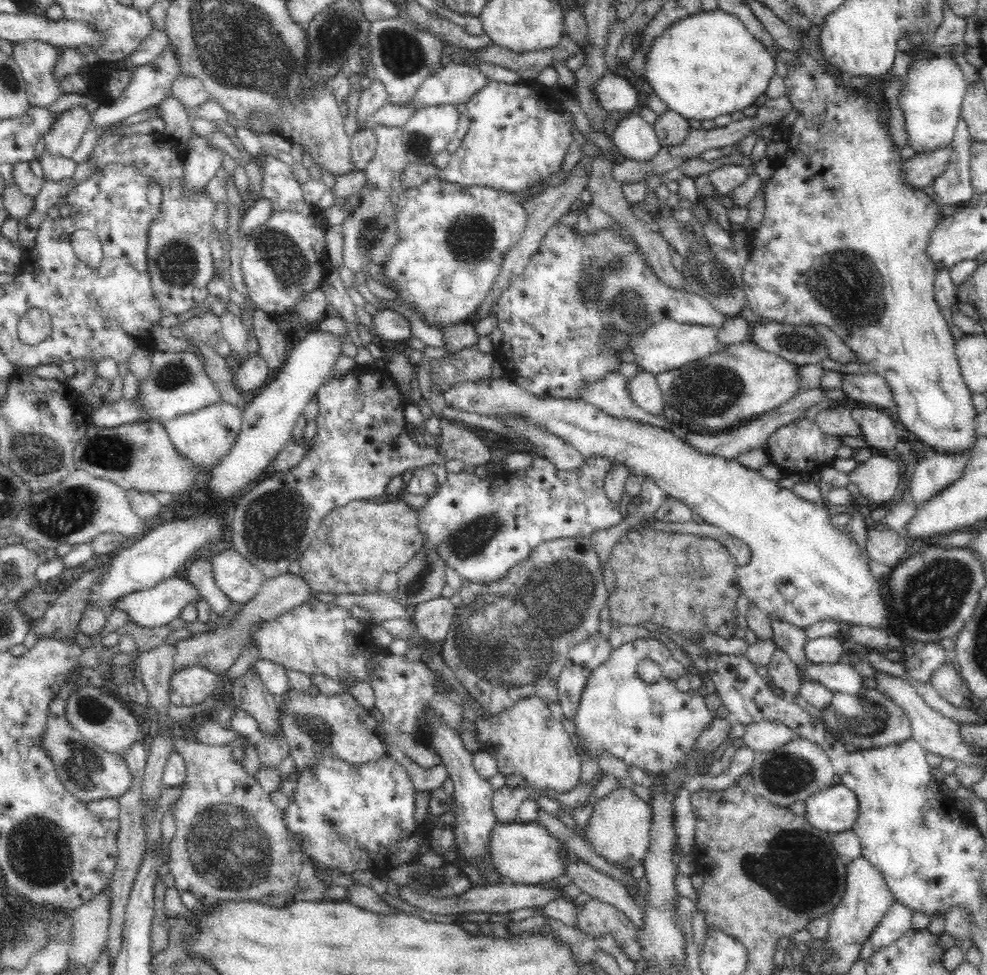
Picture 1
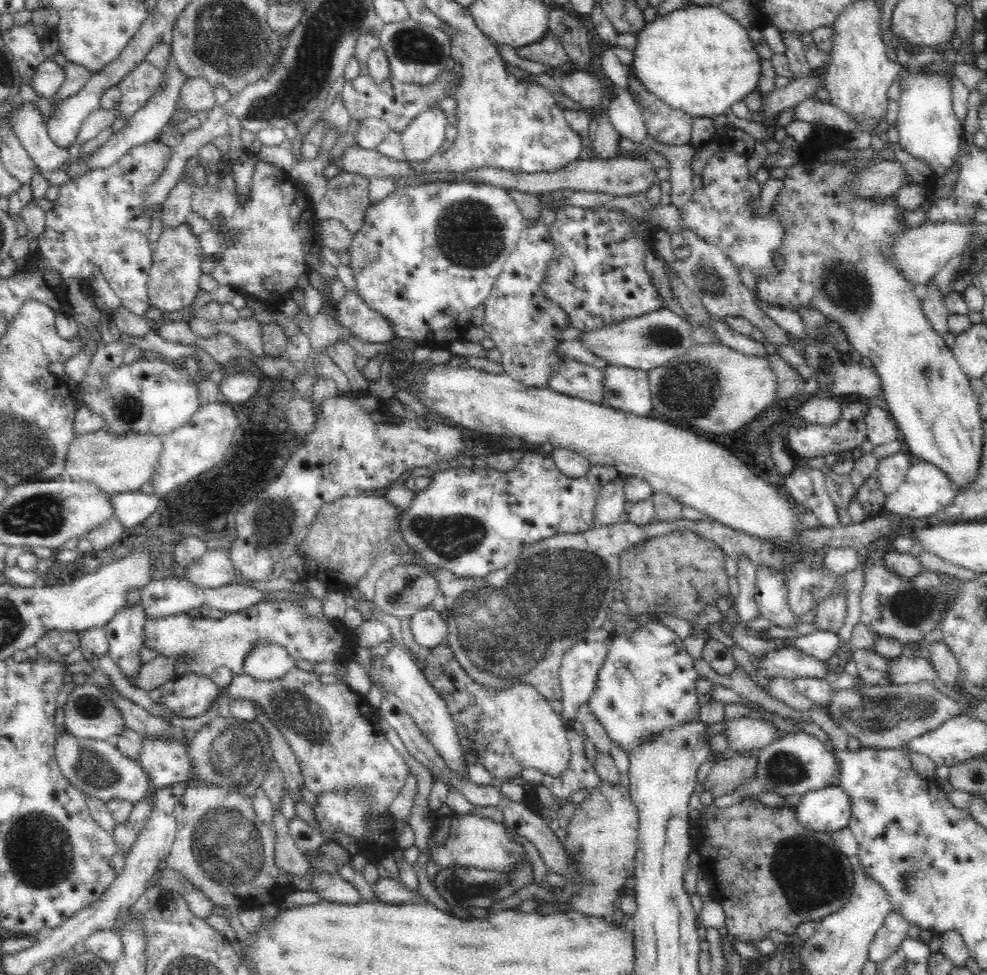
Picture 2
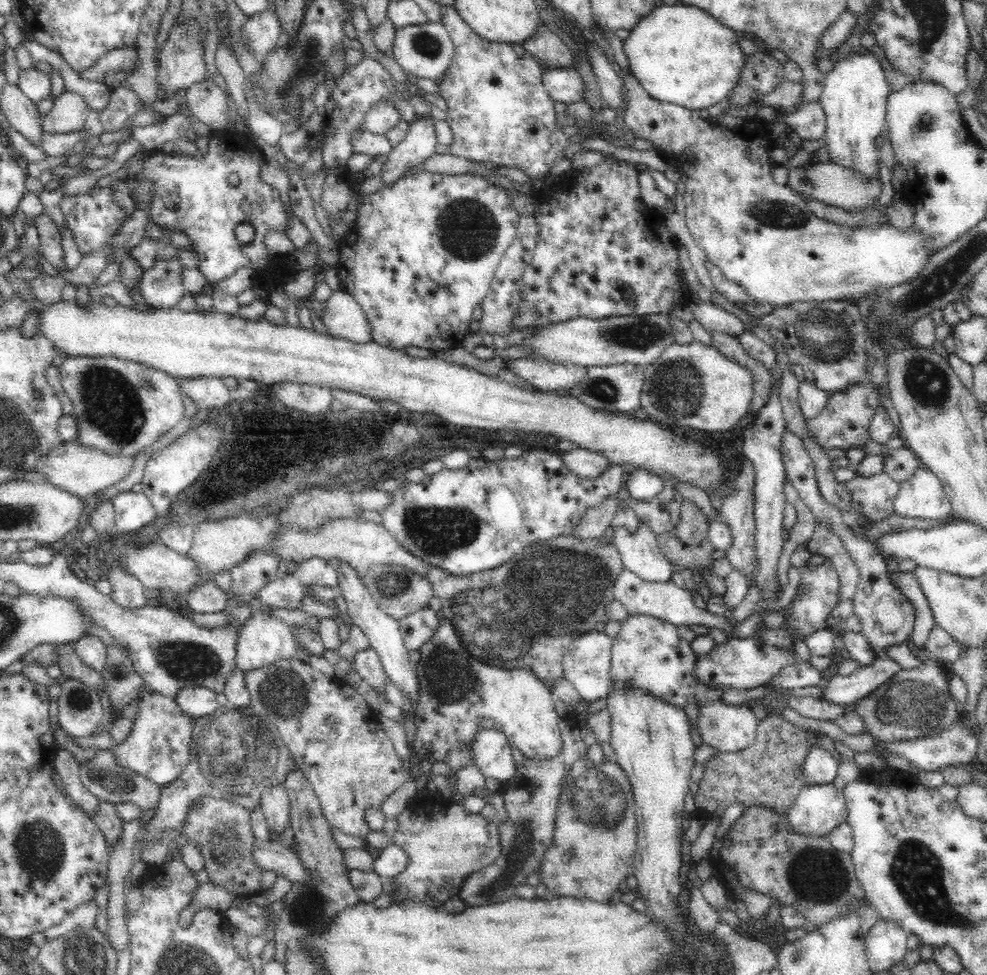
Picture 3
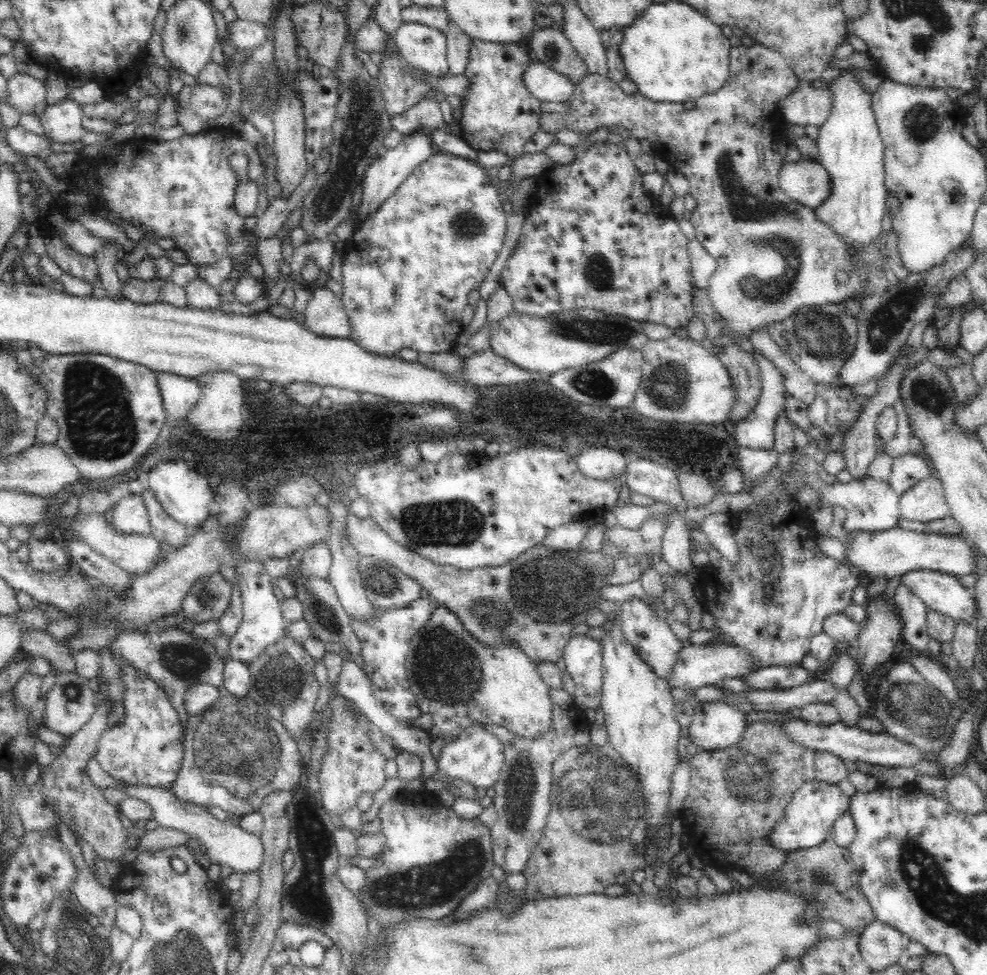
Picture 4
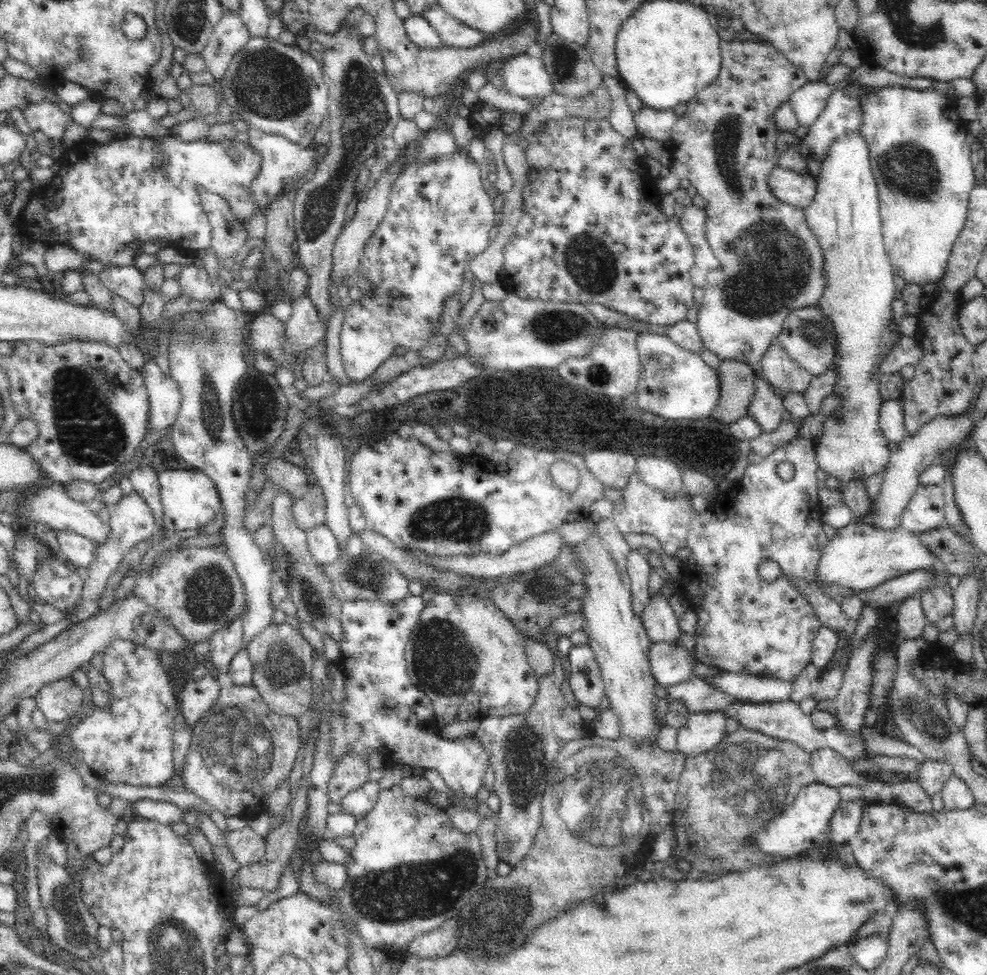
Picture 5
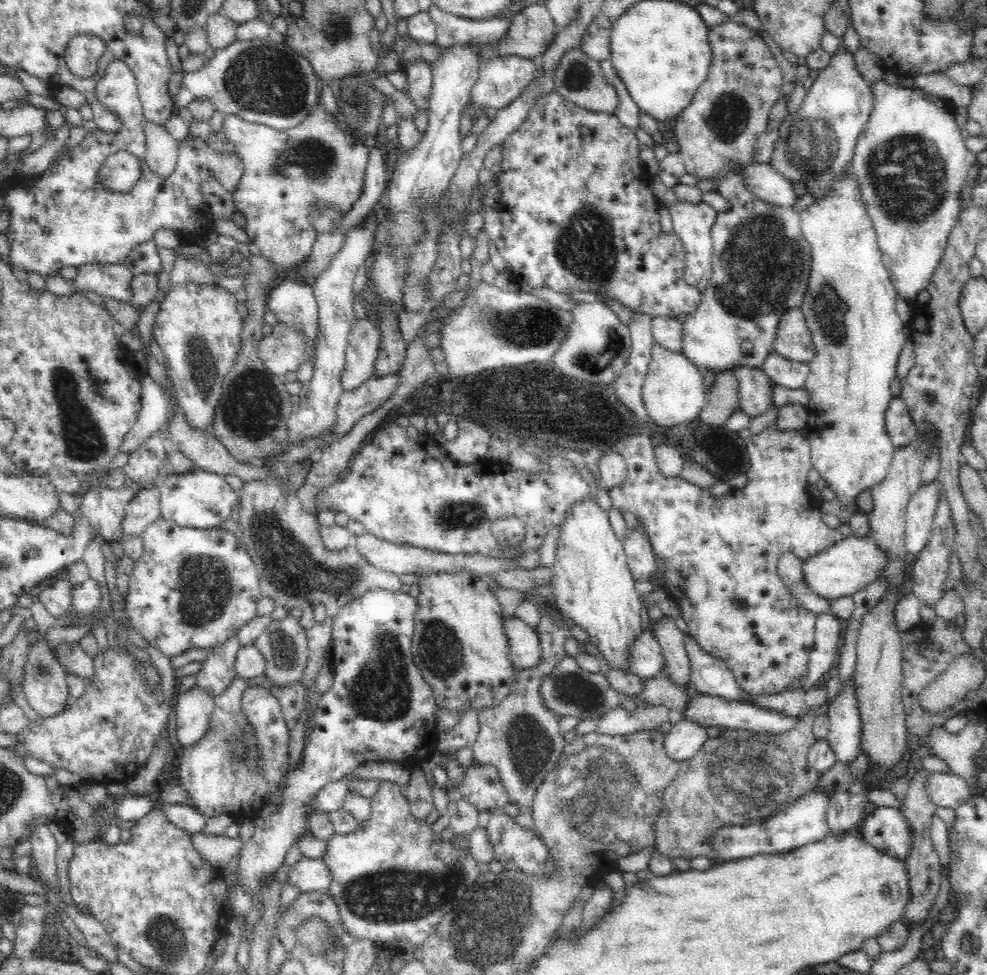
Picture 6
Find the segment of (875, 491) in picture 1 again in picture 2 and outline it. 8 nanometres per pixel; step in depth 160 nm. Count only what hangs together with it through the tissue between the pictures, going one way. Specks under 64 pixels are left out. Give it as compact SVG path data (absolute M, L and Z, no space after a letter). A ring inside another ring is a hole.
M899 451L878 460L873 476L880 484L880 489L884 493L886 500L900 488L906 480L906 471L910 466L910 460L904 452Z

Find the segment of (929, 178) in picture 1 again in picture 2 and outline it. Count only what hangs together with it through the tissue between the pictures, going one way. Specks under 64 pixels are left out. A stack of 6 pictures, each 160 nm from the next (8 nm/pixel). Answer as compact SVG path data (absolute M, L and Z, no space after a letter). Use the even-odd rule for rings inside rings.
M898 160L879 161L864 169L853 180L853 192L873 200L888 198L910 184L908 177L905 167Z

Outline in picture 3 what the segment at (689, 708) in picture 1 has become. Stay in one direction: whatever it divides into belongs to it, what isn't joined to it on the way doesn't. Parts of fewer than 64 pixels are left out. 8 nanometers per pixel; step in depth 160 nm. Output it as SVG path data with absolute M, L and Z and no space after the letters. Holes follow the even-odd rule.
M629 615L623 620L620 633L613 638L608 674L610 686L628 683L684 710L688 701L702 691L695 678L696 658L691 643L681 638L677 626L650 615Z

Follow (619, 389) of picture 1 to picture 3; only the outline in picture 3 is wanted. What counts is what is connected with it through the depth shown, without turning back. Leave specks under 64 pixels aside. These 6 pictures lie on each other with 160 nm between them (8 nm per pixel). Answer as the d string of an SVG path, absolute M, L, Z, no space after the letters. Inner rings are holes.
M530 358L506 359L505 365L534 388L554 392L563 388L578 387L586 379L588 370L582 366L558 365L556 362Z

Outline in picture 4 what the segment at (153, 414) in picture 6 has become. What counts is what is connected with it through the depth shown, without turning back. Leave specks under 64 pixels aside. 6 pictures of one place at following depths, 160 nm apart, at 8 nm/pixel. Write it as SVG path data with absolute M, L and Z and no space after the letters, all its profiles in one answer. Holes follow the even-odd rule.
M156 372L158 387L162 394L164 409L168 423L174 420L184 420L198 398L202 398L202 390L194 378L185 378L176 374Z

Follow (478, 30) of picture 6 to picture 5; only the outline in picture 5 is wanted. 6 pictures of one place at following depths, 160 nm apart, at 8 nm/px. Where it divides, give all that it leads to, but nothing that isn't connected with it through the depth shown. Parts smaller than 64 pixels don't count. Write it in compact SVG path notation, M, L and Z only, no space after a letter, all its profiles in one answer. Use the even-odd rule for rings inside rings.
M438 3L432 8L424 10L420 16L440 35L444 47L469 49L488 39L484 33L457 22Z

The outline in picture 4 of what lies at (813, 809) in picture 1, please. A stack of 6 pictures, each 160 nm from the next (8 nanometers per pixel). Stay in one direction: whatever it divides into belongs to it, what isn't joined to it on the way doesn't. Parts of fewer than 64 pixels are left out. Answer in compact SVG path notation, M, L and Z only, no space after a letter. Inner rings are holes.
M816 778L805 782L794 793L782 818L774 826L774 830L769 833L771 847L786 852L818 846L830 836L835 820L848 810L849 800L837 784L819 781Z

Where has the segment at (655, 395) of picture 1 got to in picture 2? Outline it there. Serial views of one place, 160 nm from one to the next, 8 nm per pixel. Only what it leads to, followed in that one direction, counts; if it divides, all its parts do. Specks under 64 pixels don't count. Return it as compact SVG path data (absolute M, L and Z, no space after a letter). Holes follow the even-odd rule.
M610 365L604 372L605 406L649 417L654 407L646 371Z

